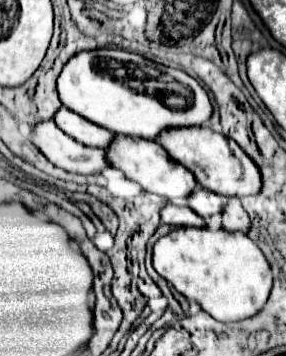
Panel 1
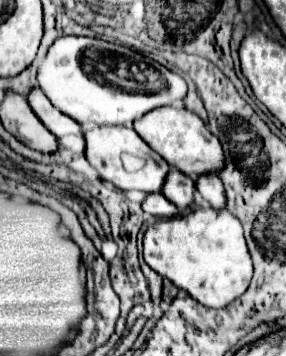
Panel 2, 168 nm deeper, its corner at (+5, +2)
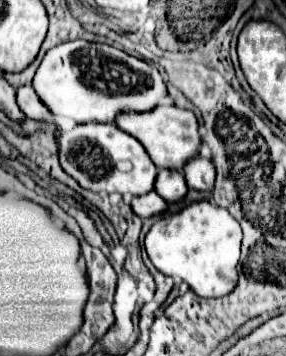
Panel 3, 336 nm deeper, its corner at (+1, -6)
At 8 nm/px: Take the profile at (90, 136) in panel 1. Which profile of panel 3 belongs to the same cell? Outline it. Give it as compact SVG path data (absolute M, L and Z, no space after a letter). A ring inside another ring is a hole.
M30 84L20 86L16 90L16 100L20 110L26 114L26 118L36 122L50 122L50 110L42 104L42 100L38 100L38 94Z

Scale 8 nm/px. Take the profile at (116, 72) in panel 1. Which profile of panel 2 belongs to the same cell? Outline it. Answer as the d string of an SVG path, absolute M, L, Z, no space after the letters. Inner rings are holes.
M62 36L48 48L44 60L38 66L38 84L40 90L60 112L64 112L82 126L130 126L136 118L144 116L146 112L158 106L170 106L174 102L180 104L186 96L186 82L156 60L146 58L140 52L122 44L84 36Z

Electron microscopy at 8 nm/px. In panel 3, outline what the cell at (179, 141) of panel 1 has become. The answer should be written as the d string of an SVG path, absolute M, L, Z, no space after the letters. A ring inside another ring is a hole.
M162 104L160 108L154 108L152 112L142 112L142 114L124 114L120 120L116 120L118 128L134 136L148 152L152 162L158 168L168 168L168 170L184 170L184 166L198 154L202 138L198 132L198 120L194 112L182 110L174 104Z

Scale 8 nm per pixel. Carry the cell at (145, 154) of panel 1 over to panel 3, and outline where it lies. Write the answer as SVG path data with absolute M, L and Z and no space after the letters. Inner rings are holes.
M78 124L74 130L60 134L58 146L60 146L60 162L64 170L92 192L104 190L108 194L120 192L120 194L142 196L154 190L158 168L144 152L144 146L130 134L124 134L114 124ZM122 162L128 162L132 170L130 172L120 170L118 164Z

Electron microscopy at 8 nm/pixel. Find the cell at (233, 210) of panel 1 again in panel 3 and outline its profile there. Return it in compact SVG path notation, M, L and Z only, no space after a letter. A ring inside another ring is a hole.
M198 154L196 158L192 158L184 166L184 178L186 178L186 184L190 188L194 188L198 192L212 192L214 190L214 182L216 182L214 164Z

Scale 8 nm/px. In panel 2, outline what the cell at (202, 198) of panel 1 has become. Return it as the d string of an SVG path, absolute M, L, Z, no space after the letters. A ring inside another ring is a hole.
M170 168L166 180L164 180L164 188L162 194L176 204L178 208L186 208L192 204L194 200L194 180L184 176L182 172L176 172L176 168Z

